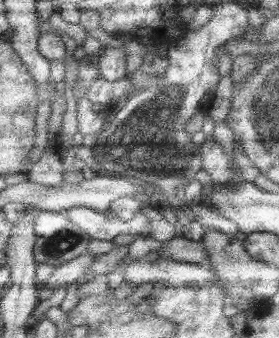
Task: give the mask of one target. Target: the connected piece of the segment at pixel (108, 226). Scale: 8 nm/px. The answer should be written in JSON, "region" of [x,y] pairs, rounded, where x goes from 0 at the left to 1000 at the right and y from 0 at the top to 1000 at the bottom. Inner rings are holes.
{"region":[[[254,612],[240,624],[254,660],[283,666],[341,719],[412,713],[427,695],[491,695],[527,666],[527,642],[491,630],[477,654],[434,654],[405,630],[362,630],[319,612]]]}

